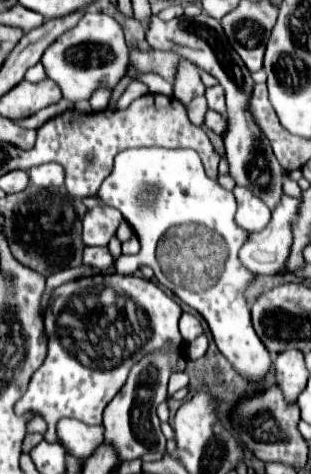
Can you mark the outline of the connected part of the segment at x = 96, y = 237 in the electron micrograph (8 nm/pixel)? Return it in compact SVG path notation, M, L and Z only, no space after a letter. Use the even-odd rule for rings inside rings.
M113 207L89 209L83 219L83 243L85 245L107 245L115 235L123 215Z

